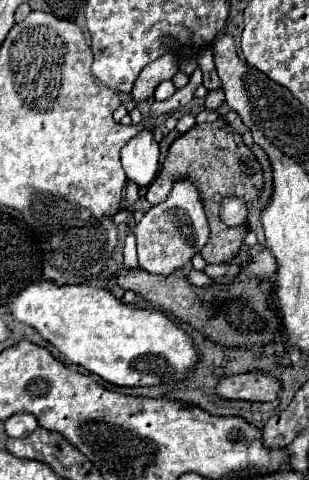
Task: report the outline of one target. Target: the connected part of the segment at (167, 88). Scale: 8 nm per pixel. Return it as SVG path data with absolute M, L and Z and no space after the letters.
M171 80L163 81L156 88L154 99L159 101L166 100L170 98L175 93L175 91L176 87Z

